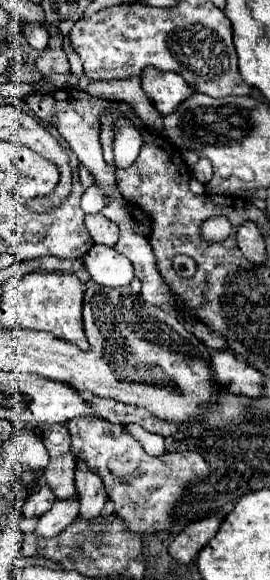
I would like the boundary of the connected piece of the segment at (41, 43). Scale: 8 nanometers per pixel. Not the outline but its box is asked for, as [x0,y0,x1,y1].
[22,24,48,50]

